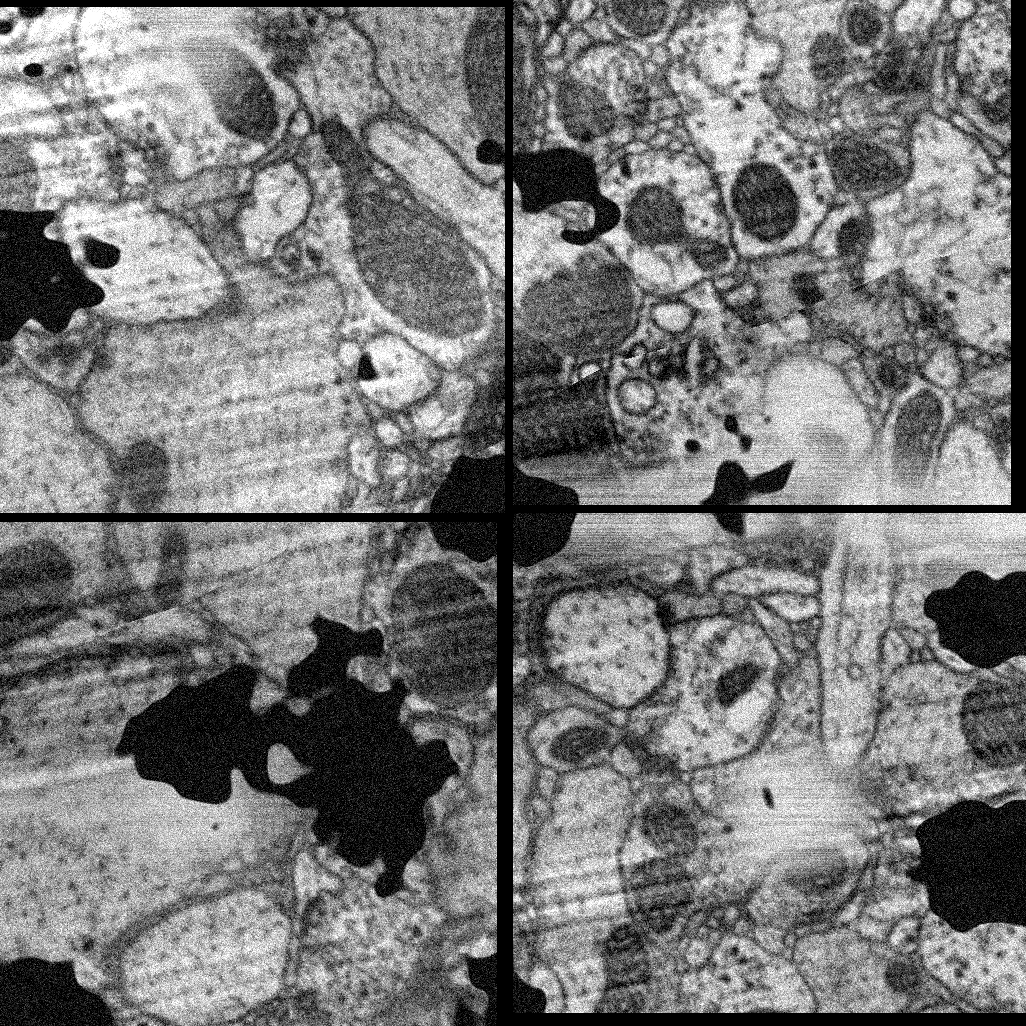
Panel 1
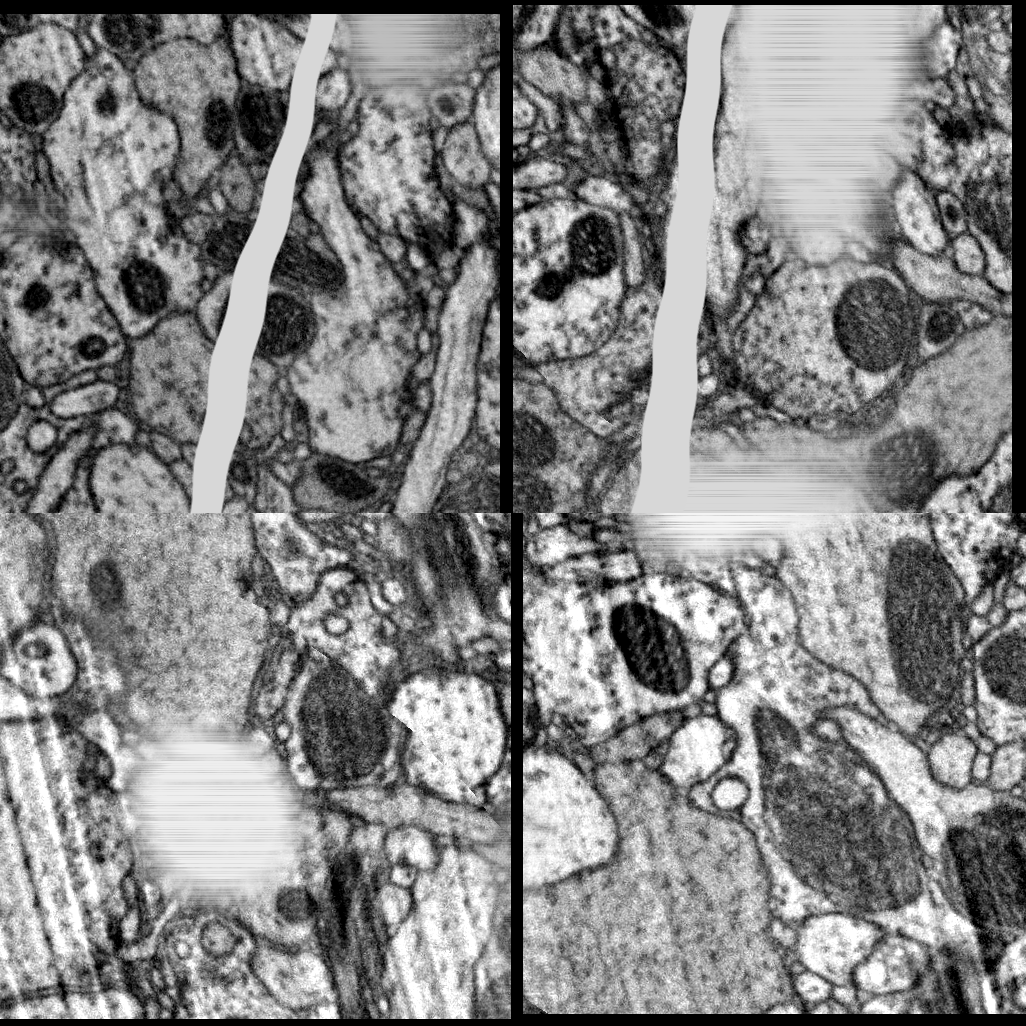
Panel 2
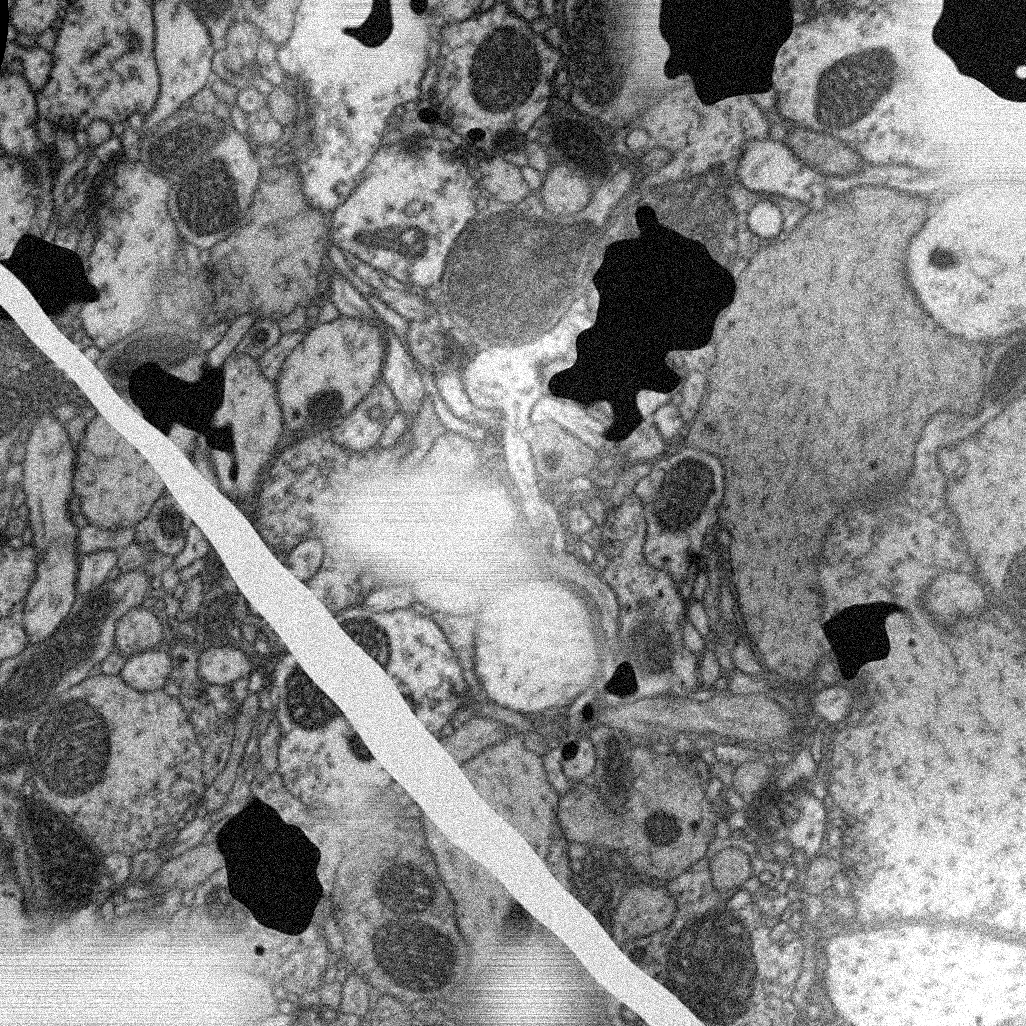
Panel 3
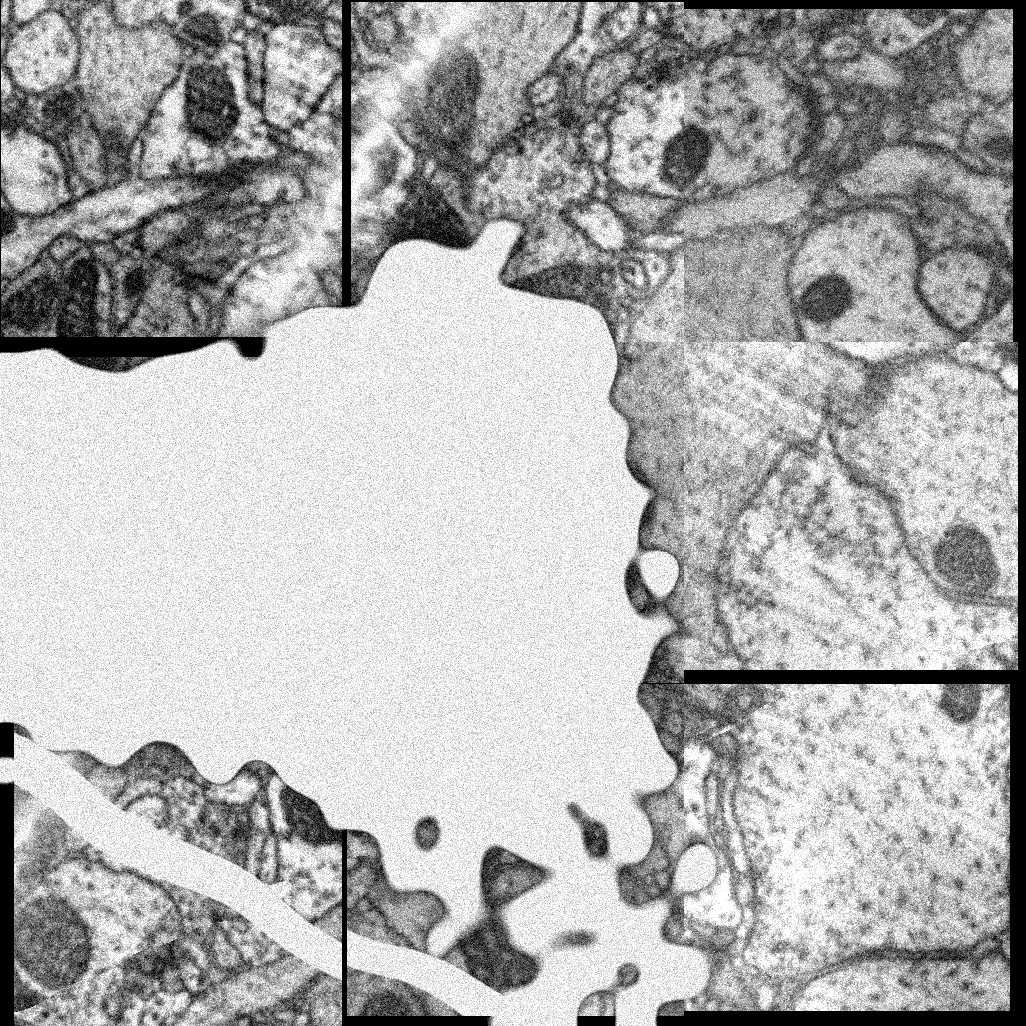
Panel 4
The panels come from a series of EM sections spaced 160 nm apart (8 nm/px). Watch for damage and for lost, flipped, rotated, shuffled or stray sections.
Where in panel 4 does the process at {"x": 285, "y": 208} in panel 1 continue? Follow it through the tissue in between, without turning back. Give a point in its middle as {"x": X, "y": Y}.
{"x": 598, "y": 222}

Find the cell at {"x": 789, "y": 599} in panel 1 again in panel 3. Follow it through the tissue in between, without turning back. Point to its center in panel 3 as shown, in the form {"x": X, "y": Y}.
{"x": 380, "y": 599}

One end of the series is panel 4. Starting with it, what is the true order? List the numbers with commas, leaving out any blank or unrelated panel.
4, 3, 2, 1

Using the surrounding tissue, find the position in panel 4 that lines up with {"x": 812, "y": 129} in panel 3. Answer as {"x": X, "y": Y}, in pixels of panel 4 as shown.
{"x": 669, "y": 196}

